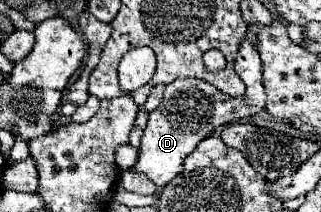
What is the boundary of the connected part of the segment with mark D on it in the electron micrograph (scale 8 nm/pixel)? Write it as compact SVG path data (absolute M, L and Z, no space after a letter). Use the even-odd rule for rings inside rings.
M246 38L244 44L240 46L240 52L234 58L234 69L246 84L246 94L242 98L226 96L218 88L206 86L206 82L198 78L184 78L168 84L160 106L152 110L148 116L148 124L142 136L142 146L138 150L138 162L134 170L144 172L158 188L162 188L182 172L184 158L198 146L198 142L208 138L216 128L224 124L240 122L264 110L266 96L264 96L260 68L262 68L260 56L254 50L254 44Z

